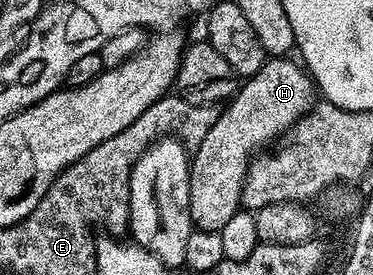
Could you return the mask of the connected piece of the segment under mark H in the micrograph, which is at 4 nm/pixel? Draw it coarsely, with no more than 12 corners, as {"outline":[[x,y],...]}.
{"outline":[[284,55],[264,61],[194,146],[189,215],[226,230],[247,169],[315,108]]}

